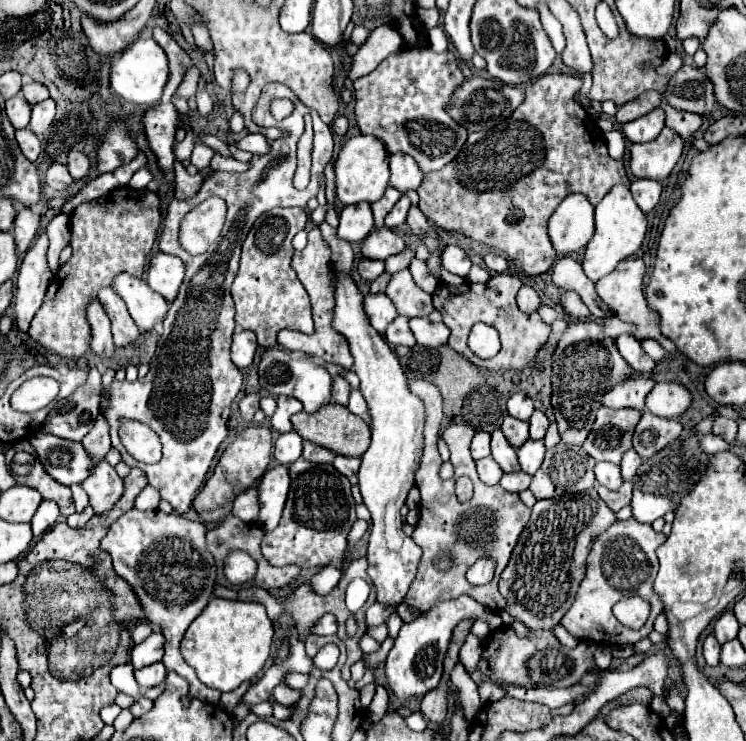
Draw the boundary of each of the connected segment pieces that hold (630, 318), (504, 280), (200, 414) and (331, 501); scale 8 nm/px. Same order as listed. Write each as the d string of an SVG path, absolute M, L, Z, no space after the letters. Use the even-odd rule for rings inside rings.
M630 258L630 260L622 260L614 272L610 272L608 276L600 278L596 282L596 292L598 296L608 304L608 308L622 320L622 322L628 322L634 326L632 330L632 336L636 340L646 340L646 338L654 338L656 342L660 342L670 356L680 356L682 352L668 340L660 334L658 326L656 326L656 318L654 314L650 314L650 308L646 306L646 300L644 300L644 294L642 294L642 280L644 280L644 274L646 274L646 266L640 258Z
M494 274L484 284L464 282L460 286L452 286L452 284L440 282L438 288L432 292L432 302L434 302L434 308L442 314L444 324L450 328L450 338L448 338L450 348L456 350L458 354L466 356L478 368L522 370L528 362L532 362L534 356L538 354L538 350L546 344L546 340L550 336L550 326L546 322L542 322L542 318L538 314L524 314L516 306L516 292L520 288L522 288L522 280L512 274ZM474 322L486 322L486 324L494 326L500 334L502 350L492 360L476 358L466 344L468 332Z
M272 82L270 86L266 86L260 94L260 100L254 108L254 114L252 114L252 120L258 124L258 126L276 126L276 128L282 128L286 134L280 136L274 144L272 144L272 152L266 154L266 156L254 156L254 162L252 162L252 168L244 174L236 174L236 172L214 172L212 176L208 176L200 188L200 192L190 198L190 200L178 200L178 198L172 198L170 206L168 206L168 212L166 212L166 218L164 218L164 230L162 230L162 236L160 236L160 250L166 252L166 254L172 254L172 256L178 256L184 264L186 264L186 278L180 286L180 292L178 292L178 298L172 302L166 318L164 318L164 334L158 342L158 358L154 358L150 362L150 372L144 376L144 378L138 378L136 382L118 382L114 380L112 384L112 390L110 390L110 404L108 404L108 410L106 410L106 418L108 418L108 424L110 424L110 438L111 445L114 448L120 450L122 454L122 460L134 468L138 466L140 470L146 472L148 476L148 482L158 488L158 492L162 494L164 500L168 500L176 512L186 512L196 496L196 492L200 490L200 486L204 484L206 480L206 474L210 470L210 464L216 456L216 450L218 446L224 442L224 438L228 436L228 416L230 416L230 404L232 400L236 398L236 394L240 392L240 386L242 386L242 374L240 370L230 362L230 338L232 338L232 332L234 332L234 302L232 302L232 296L230 296L230 284L238 272L238 260L240 260L240 248L242 248L242 242L248 234L248 230L252 228L254 220L270 210L270 208L276 208L276 206L298 206L298 208L304 208L306 202L310 198L314 198L320 190L320 176L324 176L324 168L328 164L328 160L332 158L332 150L334 150L334 140L332 136L322 136L326 134L324 132L324 124L320 128L320 120L318 120L318 114L314 110L302 110L300 112L300 106L302 102L298 100L296 102L296 110L292 116L284 118L284 120L276 120L272 118L270 114L270 100L272 98L290 98L292 100L294 92L278 82ZM310 112L312 118L314 118L314 130L316 130L316 142L314 142L314 152L312 152L312 180L308 184L308 188L304 190L296 190L292 186L292 178L294 178L294 172L296 172L296 144L304 132L304 122L302 122L302 116ZM208 196L220 196L222 200L226 200L228 204L228 218L226 218L226 226L224 226L224 232L220 234L218 242L212 244L212 248L200 256L190 256L178 242L178 230L180 230L180 220L196 206L200 204L202 200L206 200ZM122 418L128 418L128 420L138 420L142 424L148 424L154 432L156 432L160 438L162 444L162 459L158 464L144 464L144 462L138 462L134 460L126 448L122 446L120 438L118 438L118 426L120 426L120 420Z
M296 460L290 464L292 486L280 524L264 534L262 554L272 566L298 564L302 568L318 564L342 564L346 536L356 520L354 498L348 478L342 478L332 464L310 464Z

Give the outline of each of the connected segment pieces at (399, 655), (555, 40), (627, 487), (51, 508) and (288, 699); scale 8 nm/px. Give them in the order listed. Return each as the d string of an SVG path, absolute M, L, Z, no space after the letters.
M464 594L456 600L436 604L430 612L420 614L414 622L404 624L400 628L400 634L396 636L396 642L390 650L390 654L386 658L386 666L384 666L388 686L396 698L406 700L412 696L424 696L428 690L434 690L434 686L438 686L438 680L442 678L442 662L444 662L446 650L450 644L450 634L462 618L484 618L490 624L490 628L502 626L500 614L490 612L486 606L476 602L472 596Z
M538 4L538 12L540 12L540 18L542 18L542 24L544 24L546 34L550 36L552 46L554 46L556 54L560 56L560 54L564 52L564 46L566 46L566 44L564 44L564 34L562 34L560 22L550 14L550 10L548 10L546 4Z
M624 482L620 486L620 490L616 490L616 492L612 492L612 490L604 488L604 486L598 486L598 494L608 504L608 508L612 512L618 512L620 508L624 508L624 506L630 504L630 500L632 500L632 484Z
M44 500L34 518L32 518L32 532L34 532L34 538L40 538L48 528L52 528L60 518L60 510L58 510L58 504L52 502L52 500Z
M284 682L278 684L274 690L272 690L272 698L276 702L280 702L282 706L290 706L290 704L296 704L300 698L302 698L302 690L294 690L294 688L288 688Z

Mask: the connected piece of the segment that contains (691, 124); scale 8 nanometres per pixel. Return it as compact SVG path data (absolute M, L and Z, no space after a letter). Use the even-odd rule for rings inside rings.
M662 102L662 110L666 114L665 125L672 128L682 140L692 138L692 134L700 128L702 116L698 114L688 114L688 112L678 112L666 102Z

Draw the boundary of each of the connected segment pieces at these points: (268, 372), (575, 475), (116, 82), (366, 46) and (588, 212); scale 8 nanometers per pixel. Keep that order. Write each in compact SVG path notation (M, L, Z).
M272 348L272 350L268 350L268 352L262 354L260 366L258 366L258 374L260 374L260 386L264 390L268 390L274 398L278 398L280 394L294 396L294 398L298 398L304 404L304 410L310 412L310 414L330 402L332 376L328 374L326 368L318 366L312 358L296 360L296 358L290 358L286 354L286 350Z
M558 444L546 450L546 458L538 472L532 476L530 490L542 498L558 498L594 486L594 458L576 446Z
M138 38L138 42L134 42L134 46L130 46L130 50L126 50L126 54L122 54L122 58L118 58L118 62L114 62L114 66L110 68L110 86L120 98L132 104L150 106L160 102L168 76L170 70L168 70L166 52L158 46L156 40Z
M382 24L374 28L370 38L358 48L352 68L350 68L350 78L356 80L358 76L364 76L372 72L386 56L390 56L394 50L402 48L402 36L390 28L388 24Z
M568 194L550 216L548 234L558 254L584 248L594 234L594 206L582 194Z

